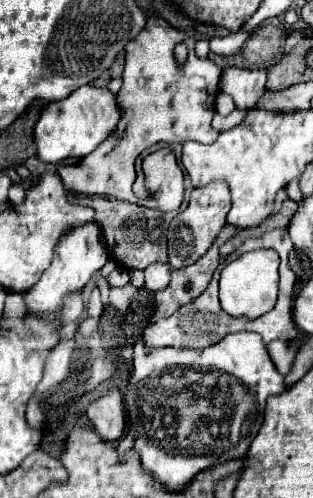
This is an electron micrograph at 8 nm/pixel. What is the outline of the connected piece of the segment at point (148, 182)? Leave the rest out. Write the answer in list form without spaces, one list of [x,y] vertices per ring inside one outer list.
[[[161,148],[143,158],[145,188],[151,192],[141,204],[161,212],[177,212],[185,200],[183,172],[171,148]]]

